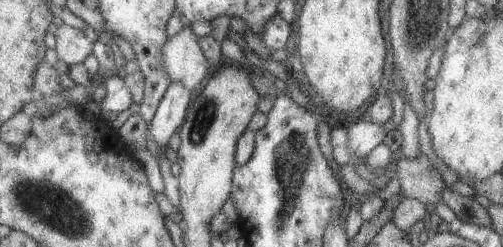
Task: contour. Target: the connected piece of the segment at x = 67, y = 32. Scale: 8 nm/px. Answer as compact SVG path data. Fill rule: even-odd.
M64 23L59 26L56 36L58 58L63 60L68 67L83 63L93 53L93 42L85 36L84 32Z

